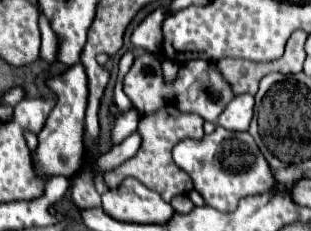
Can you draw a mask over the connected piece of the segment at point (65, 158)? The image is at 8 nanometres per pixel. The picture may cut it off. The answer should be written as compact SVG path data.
M75 64L73 68L65 70L63 74L51 78L49 88L57 94L57 106L51 110L47 124L43 126L41 134L37 136L39 146L37 152L33 154L33 164L37 174L43 180L49 180L51 176L63 174L63 176L73 176L81 168L81 158L83 158L83 130L85 130L85 108L87 108L87 98L89 98L89 88L87 88L87 74L83 64Z

